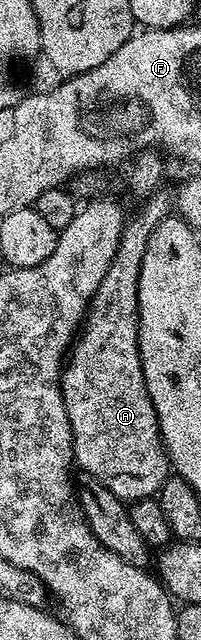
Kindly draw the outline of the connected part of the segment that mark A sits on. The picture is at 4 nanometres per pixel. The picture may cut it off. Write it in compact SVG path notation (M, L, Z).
M159 189L153 193L137 206L140 208L133 215L131 213L125 218L117 252L93 295L87 315L84 316L83 326L66 356L64 369L60 372L60 388L66 413L70 417L75 466L125 501L153 498L159 492L160 486L170 478L170 464L168 454L164 451L164 438L160 436L160 422L150 401L150 393L146 389L142 373L138 349L140 310L136 293L142 257L146 253L150 237L156 233L157 227L167 220L164 218L174 211L173 196L167 195L165 191Z

